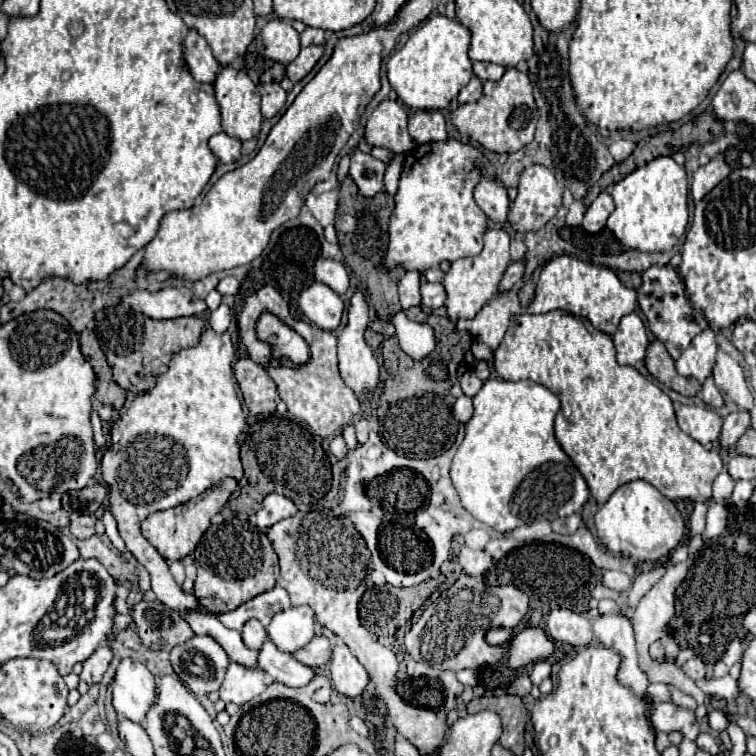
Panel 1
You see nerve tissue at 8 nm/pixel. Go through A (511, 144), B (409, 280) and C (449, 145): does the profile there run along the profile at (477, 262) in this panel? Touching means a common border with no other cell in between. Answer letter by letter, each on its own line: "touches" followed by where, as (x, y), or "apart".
A: apart
B: apart
C: touches (479, 251)

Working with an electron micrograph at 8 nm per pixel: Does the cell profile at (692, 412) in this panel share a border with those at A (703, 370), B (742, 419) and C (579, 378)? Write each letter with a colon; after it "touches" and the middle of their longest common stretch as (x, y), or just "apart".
A: apart
B: touches (721, 429)
C: touches (691, 437)

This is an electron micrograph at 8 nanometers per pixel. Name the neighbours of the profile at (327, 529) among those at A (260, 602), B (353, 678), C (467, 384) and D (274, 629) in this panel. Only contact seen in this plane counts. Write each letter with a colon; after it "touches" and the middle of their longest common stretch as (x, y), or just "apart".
A: touches (286, 591)
B: touches (356, 657)
C: apart
D: touches (311, 608)

